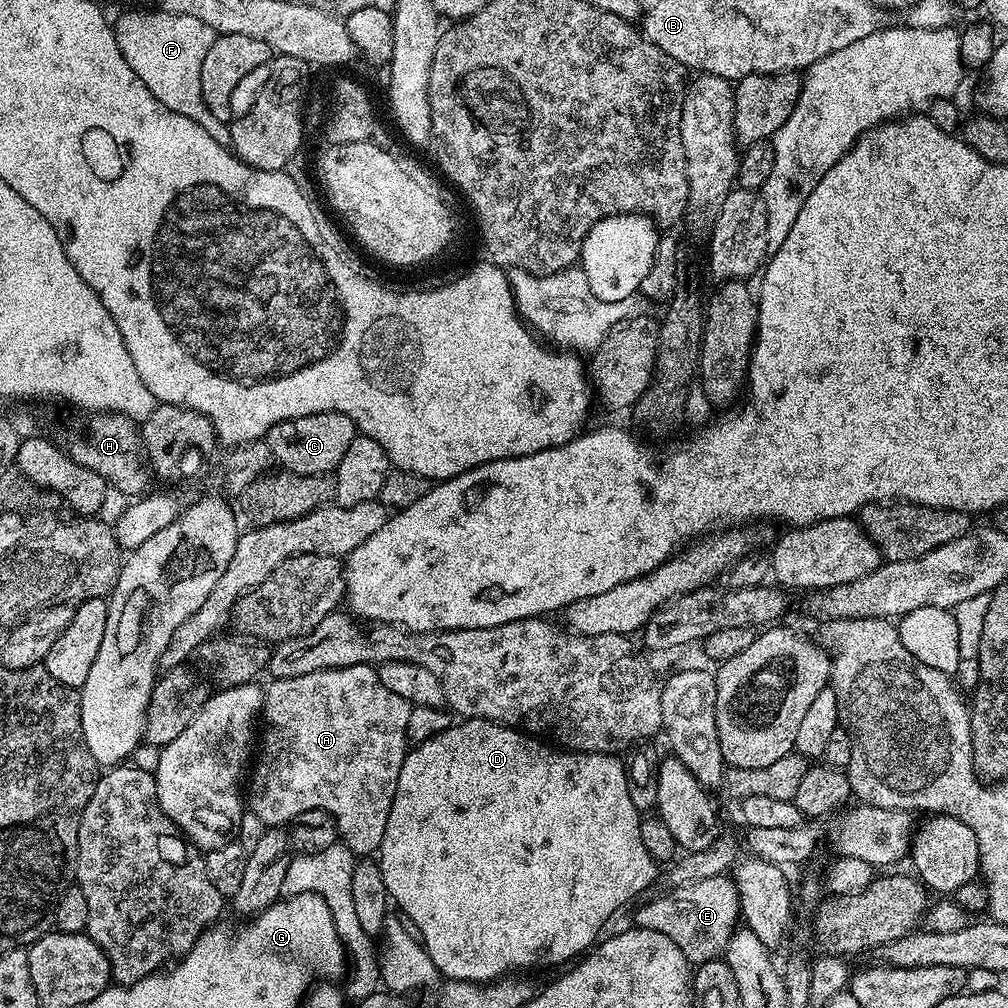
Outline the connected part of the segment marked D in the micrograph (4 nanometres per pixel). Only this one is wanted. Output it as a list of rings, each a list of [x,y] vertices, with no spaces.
[[[464,718],[442,730],[442,734],[434,734],[434,738],[415,745],[404,757],[390,818],[386,818],[378,865],[391,903],[403,913],[407,923],[418,933],[434,966],[445,981],[465,980],[487,984],[516,970],[512,968],[548,968],[551,964],[573,961],[597,943],[601,935],[600,927],[619,908],[626,907],[635,896],[643,897],[643,892],[651,884],[657,883],[658,878],[654,872],[652,875],[652,867],[658,861],[642,846],[642,814],[634,808],[627,790],[625,761],[616,754],[557,750],[555,747],[547,748],[543,743],[543,739],[518,728],[508,728],[492,720]]]

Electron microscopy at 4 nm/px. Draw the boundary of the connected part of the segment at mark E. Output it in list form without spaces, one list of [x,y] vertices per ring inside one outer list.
[[[731,875],[702,878],[702,882],[670,888],[659,894],[661,896],[653,900],[643,901],[645,904],[636,912],[635,927],[666,934],[666,938],[686,954],[689,965],[705,964],[723,957],[726,942],[730,942],[730,934],[736,931],[741,919],[739,894]]]

